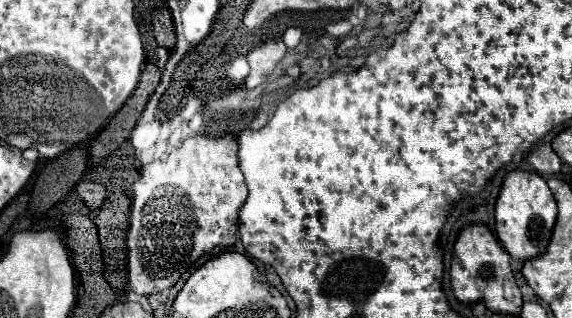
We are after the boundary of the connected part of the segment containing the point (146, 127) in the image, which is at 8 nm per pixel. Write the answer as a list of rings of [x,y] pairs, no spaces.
[[[158,122],[138,124],[130,134],[130,142],[132,142],[134,150],[148,150],[158,142],[158,136],[160,136],[160,124]]]

